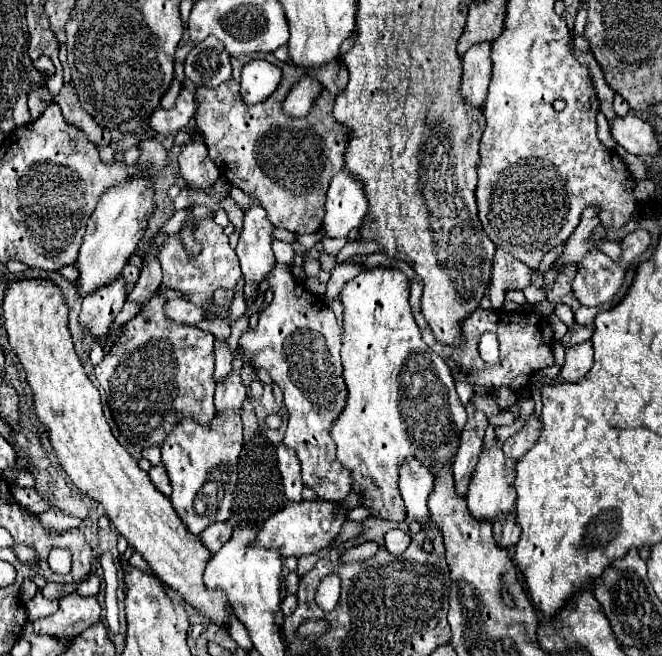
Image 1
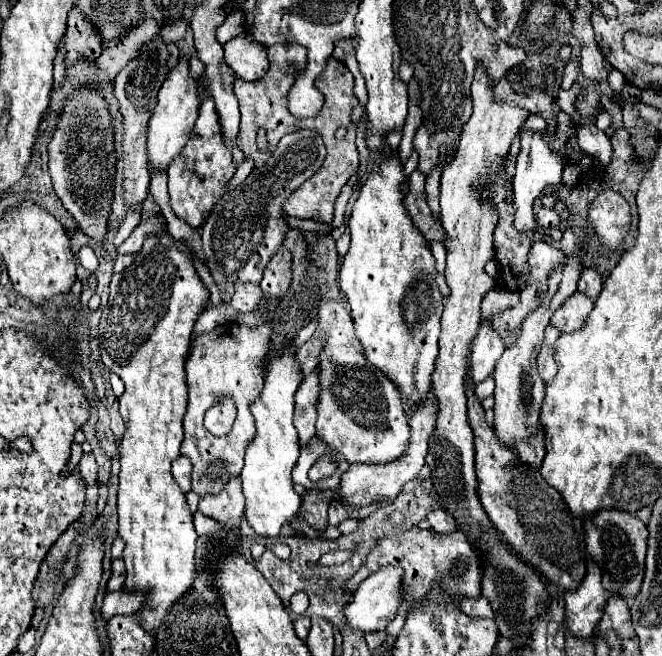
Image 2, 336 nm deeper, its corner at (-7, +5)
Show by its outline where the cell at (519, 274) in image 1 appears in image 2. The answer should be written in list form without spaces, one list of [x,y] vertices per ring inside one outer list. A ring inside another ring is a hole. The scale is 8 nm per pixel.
[[[525,133],[521,139],[521,153],[517,157],[517,173],[513,177],[513,209],[515,209],[515,227],[519,231],[535,229],[533,217],[533,201],[541,195],[541,191],[549,185],[561,185],[563,159],[553,153],[553,149],[541,141],[541,133]]]

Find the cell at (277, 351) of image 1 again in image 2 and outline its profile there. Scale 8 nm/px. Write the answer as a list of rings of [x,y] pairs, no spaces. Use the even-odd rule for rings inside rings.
[[[331,299],[321,303],[317,331],[325,333],[317,365],[321,379],[321,391],[315,405],[317,437],[333,451],[341,453],[349,465],[385,465],[397,461],[405,455],[409,443],[409,423],[397,387],[365,359],[363,347],[355,339],[349,311],[341,303]]]

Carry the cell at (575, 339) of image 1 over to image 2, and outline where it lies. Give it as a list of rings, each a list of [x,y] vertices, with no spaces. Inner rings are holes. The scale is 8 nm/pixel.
[[[583,269],[581,279],[579,279],[579,291],[583,295],[589,295],[589,299],[597,299],[603,289],[601,275],[595,269]]]

